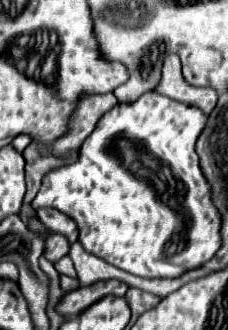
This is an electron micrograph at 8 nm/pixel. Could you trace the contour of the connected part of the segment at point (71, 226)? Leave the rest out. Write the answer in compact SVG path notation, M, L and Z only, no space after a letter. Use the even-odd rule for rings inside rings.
M40 208L38 214L40 214L40 222L42 222L42 226L48 234L50 232L60 232L70 243L78 240L76 222L70 216L66 216L64 212L58 212L56 208Z

